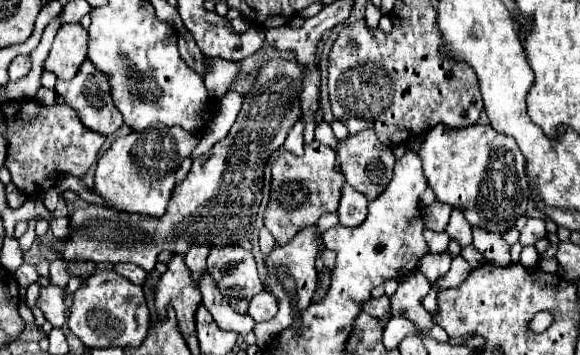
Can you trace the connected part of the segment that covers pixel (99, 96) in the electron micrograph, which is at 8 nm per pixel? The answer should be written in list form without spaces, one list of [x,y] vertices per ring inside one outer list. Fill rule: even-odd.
[[[90,61],[82,63],[82,67],[76,73],[74,79],[70,79],[70,81],[58,81],[56,83],[56,91],[58,91],[58,95],[64,97],[66,105],[74,107],[74,111],[78,113],[78,117],[82,117],[82,123],[88,129],[94,129],[96,133],[112,135],[112,133],[116,133],[122,127],[122,115],[120,115],[120,111],[116,109],[116,105],[112,103],[112,97],[110,97],[108,77],[102,75],[100,71],[96,71]]]

